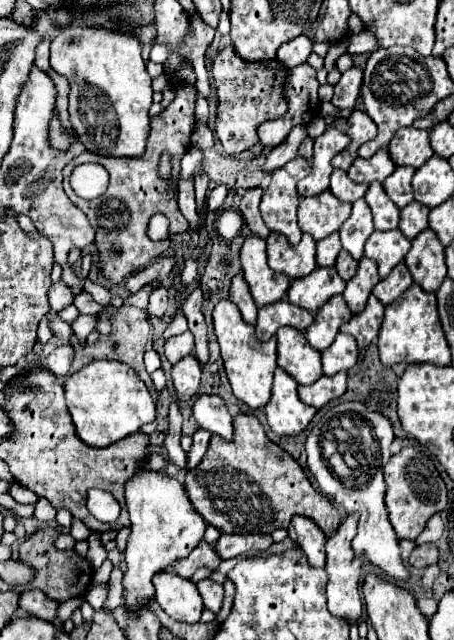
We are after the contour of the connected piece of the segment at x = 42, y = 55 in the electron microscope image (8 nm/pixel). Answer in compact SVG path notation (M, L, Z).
M49 38L47 40L43 40L39 46L37 46L37 58L35 58L35 66L39 68L39 70L49 70L51 66L49 66Z

